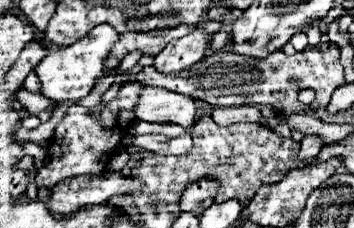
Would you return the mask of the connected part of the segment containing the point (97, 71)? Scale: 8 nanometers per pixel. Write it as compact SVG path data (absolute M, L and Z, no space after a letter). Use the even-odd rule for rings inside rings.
M98 25L92 29L90 35L76 41L74 45L48 53L34 69L34 73L38 75L38 79L42 83L42 95L56 103L78 101L78 99L86 97L92 91L94 81L104 75L104 59L116 41L118 41L118 33L114 31L114 27Z

